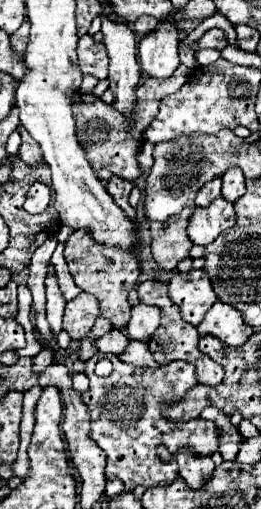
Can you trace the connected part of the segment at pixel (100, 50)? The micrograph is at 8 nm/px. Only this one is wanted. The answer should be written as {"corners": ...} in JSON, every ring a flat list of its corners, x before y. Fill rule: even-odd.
{"corners":[[84,34,78,40,78,66,82,74,92,74,100,80,108,76,108,56,102,42,94,42,92,36]]}

